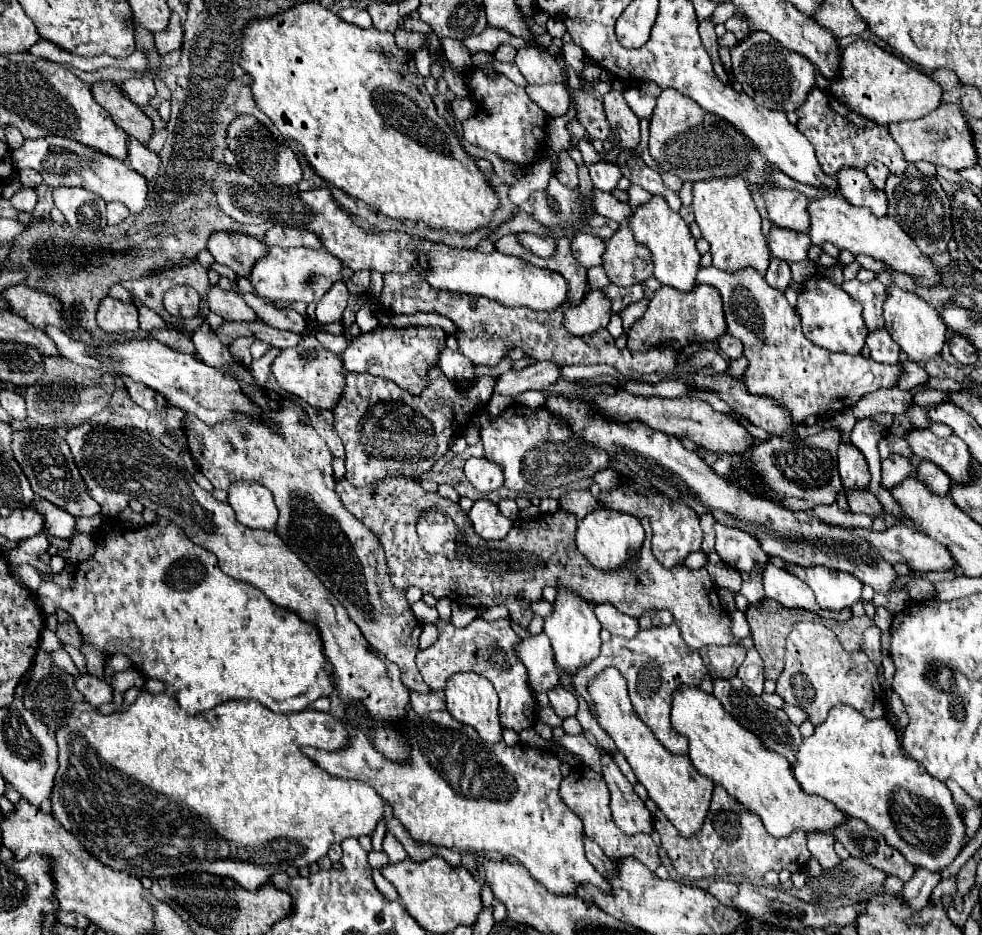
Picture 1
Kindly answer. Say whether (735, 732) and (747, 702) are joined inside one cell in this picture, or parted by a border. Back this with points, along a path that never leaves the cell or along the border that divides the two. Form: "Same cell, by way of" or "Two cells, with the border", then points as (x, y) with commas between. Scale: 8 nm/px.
Two cells, with the border (719, 700), (722, 703), (722, 708), (725, 708), (725, 711), (729, 712), (730, 716), (733, 716), (745, 729), (754, 733), (762, 741)

